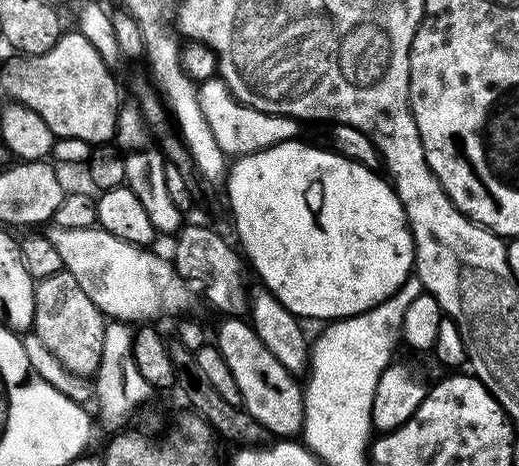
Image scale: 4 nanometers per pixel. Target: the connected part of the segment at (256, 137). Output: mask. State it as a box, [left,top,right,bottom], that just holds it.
[199,79,301,158]

